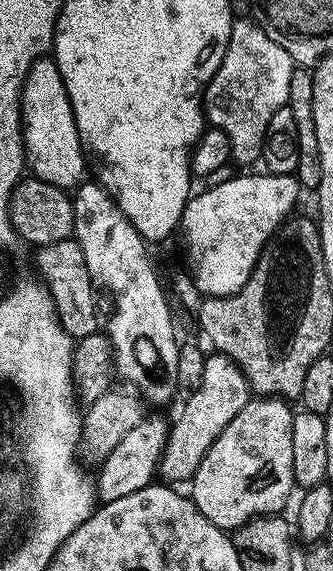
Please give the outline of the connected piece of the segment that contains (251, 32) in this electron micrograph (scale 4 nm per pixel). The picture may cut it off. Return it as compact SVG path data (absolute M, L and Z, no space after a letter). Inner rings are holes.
M241 16L234 21L227 52L203 95L206 123L212 129L223 131L229 141L232 161L242 162L245 168L260 159L267 124L271 124L271 116L288 103L291 72L295 69L293 57L279 48L260 24L249 20Z

